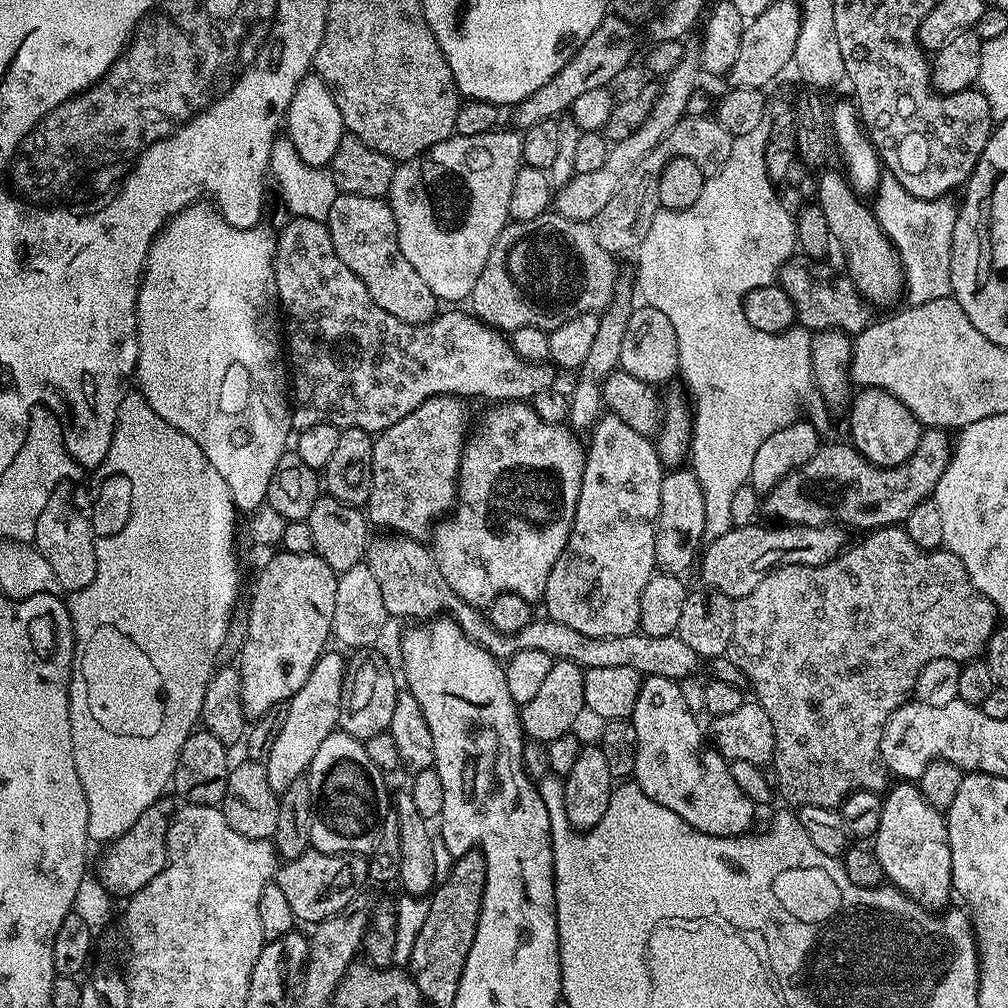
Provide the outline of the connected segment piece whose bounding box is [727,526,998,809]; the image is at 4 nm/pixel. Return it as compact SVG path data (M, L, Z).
M885 526L880 529L871 531L861 544L856 544L849 547L847 550L835 556L830 562L819 564L818 566L782 566L775 568L770 574L766 574L766 578L762 578L762 582L758 582L758 586L754 586L754 590L750 590L750 594L739 597L734 603L734 630L732 631L732 644L728 648L727 655L732 657L734 666L738 666L740 673L744 675L745 681L756 691L754 696L755 703L762 706L762 710L766 710L766 714L770 714L770 726L774 726L774 754L772 755L772 764L778 774L778 782L775 787L789 800L790 803L796 804L800 808L809 808L810 806L818 806L819 808L835 808L839 809L844 803L846 797L855 792L875 792L883 793L890 784L890 773L888 767L884 764L884 759L880 753L880 736L884 732L886 722L890 718L890 714L894 714L894 710L898 710L902 705L909 703L910 697L913 695L916 687L916 679L922 670L922 666L926 666L926 662L930 662L934 658L950 658L951 660L959 660L967 662L974 660L984 655L984 647L990 642L993 632L998 627L998 613L996 607L990 602L990 598L986 598L977 590L975 586L968 580L966 574L966 566L953 552L947 550L937 550L934 552L925 552L924 549L914 546L914 542L910 542L910 538L904 533L903 527L900 526Z

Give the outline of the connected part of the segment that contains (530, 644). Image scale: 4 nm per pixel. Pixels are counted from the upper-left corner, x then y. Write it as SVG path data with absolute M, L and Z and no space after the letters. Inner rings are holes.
M380 534L377 538L369 539L368 551L366 553L366 563L372 569L372 573L378 578L378 586L382 586L382 602L386 602L386 610L389 617L396 616L420 616L416 618L424 618L429 614L436 614L440 607L449 608L451 615L454 617L460 629L468 635L481 648L485 648L491 656L497 658L507 658L513 656L520 650L542 650L542 654L550 654L553 661L569 660L574 662L579 668L585 670L589 668L597 668L598 666L630 666L634 670L640 672L641 677L645 676L665 676L671 680L680 682L685 678L693 675L698 664L698 657L694 654L694 650L690 650L690 646L686 646L686 642L682 642L680 637L673 634L670 636L645 636L637 634L634 636L623 636L622 638L590 638L586 634L578 634L578 630L570 630L570 626L562 626L562 622L554 622L547 618L533 619L532 623L526 626L526 630L520 630L518 634L513 636L504 636L500 632L492 629L491 624L477 609L465 604L459 600L457 596L453 596L445 584L442 574L436 565L436 557L432 555L427 547L424 548L417 539L399 534Z

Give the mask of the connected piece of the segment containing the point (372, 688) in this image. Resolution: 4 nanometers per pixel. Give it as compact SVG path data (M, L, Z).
M360 650L353 660L349 659L344 674L340 698L339 731L353 736L355 740L369 740L374 734L387 732L390 717L394 714L394 702L398 691L398 676L392 673L388 660L380 650Z

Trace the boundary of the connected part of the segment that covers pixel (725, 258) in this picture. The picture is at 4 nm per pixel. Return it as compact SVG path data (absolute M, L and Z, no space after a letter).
M763 123L747 134L735 137L730 158L726 158L719 172L705 179L698 202L677 212L657 211L648 229L647 224L643 229L638 244L640 266L636 278L644 295L643 303L654 310L662 310L662 314L670 318L678 337L682 380L684 376L684 384L692 395L690 468L702 486L703 535L709 541L733 528L730 502L738 488L751 481L754 454L758 454L758 448L770 438L770 434L796 423L800 391L804 384L812 384L812 336L809 329L793 326L787 332L754 330L754 326L746 322L744 313L744 296L750 294L750 290L776 284L782 265L798 252L793 213L783 208L777 189L767 174L769 131L769 125Z

